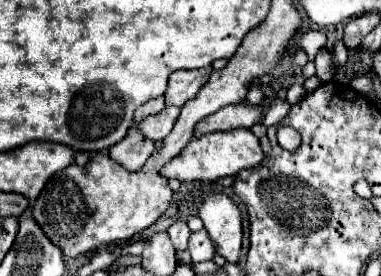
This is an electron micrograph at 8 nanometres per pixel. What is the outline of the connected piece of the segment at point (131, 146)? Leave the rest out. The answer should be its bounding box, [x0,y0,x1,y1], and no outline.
[109,128,155,172]

